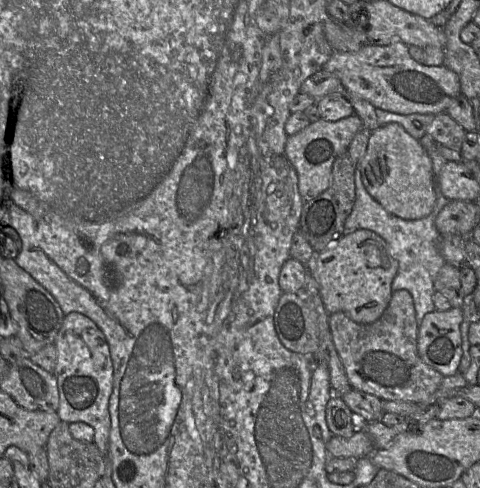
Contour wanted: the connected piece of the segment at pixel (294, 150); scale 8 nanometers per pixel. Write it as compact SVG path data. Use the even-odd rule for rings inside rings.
M353 114L335 122L319 119L295 135L288 136L285 151L297 173L298 189L304 201L317 197L330 187L335 159L347 151L352 139L363 126L361 118Z

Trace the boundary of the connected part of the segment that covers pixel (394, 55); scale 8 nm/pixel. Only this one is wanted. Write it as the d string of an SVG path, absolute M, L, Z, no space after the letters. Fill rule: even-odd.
M404 43L363 45L355 52L334 51L322 70L338 77L352 96L368 101L376 109L401 115L445 113L461 95L460 80L454 71L445 65L427 66L416 62Z

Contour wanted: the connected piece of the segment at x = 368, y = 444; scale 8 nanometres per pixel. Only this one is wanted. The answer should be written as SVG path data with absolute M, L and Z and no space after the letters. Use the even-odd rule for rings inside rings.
M363 430L355 431L351 437L333 436L326 443L329 457L354 458L369 456L374 452L373 441Z

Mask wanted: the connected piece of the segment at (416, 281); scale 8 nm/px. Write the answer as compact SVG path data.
M359 165L355 169L356 199L351 214L345 221L345 232L353 232L358 229L366 229L378 234L389 246L392 256L398 262L398 271L392 282L392 291L407 290L414 302L416 320L418 325L423 317L436 310L433 302L435 293L434 281L445 260L439 251L441 234L435 226L435 219L449 200L444 197L438 182L434 182L436 203L432 212L424 218L417 220L405 220L388 213L372 196L367 192Z

